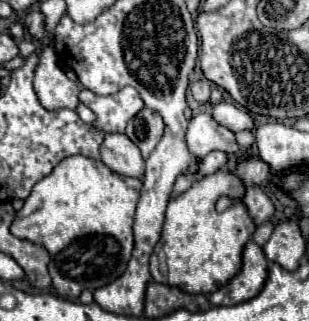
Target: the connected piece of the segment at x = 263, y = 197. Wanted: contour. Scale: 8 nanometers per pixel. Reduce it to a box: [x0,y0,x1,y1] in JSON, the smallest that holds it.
[243,186,273,224]

